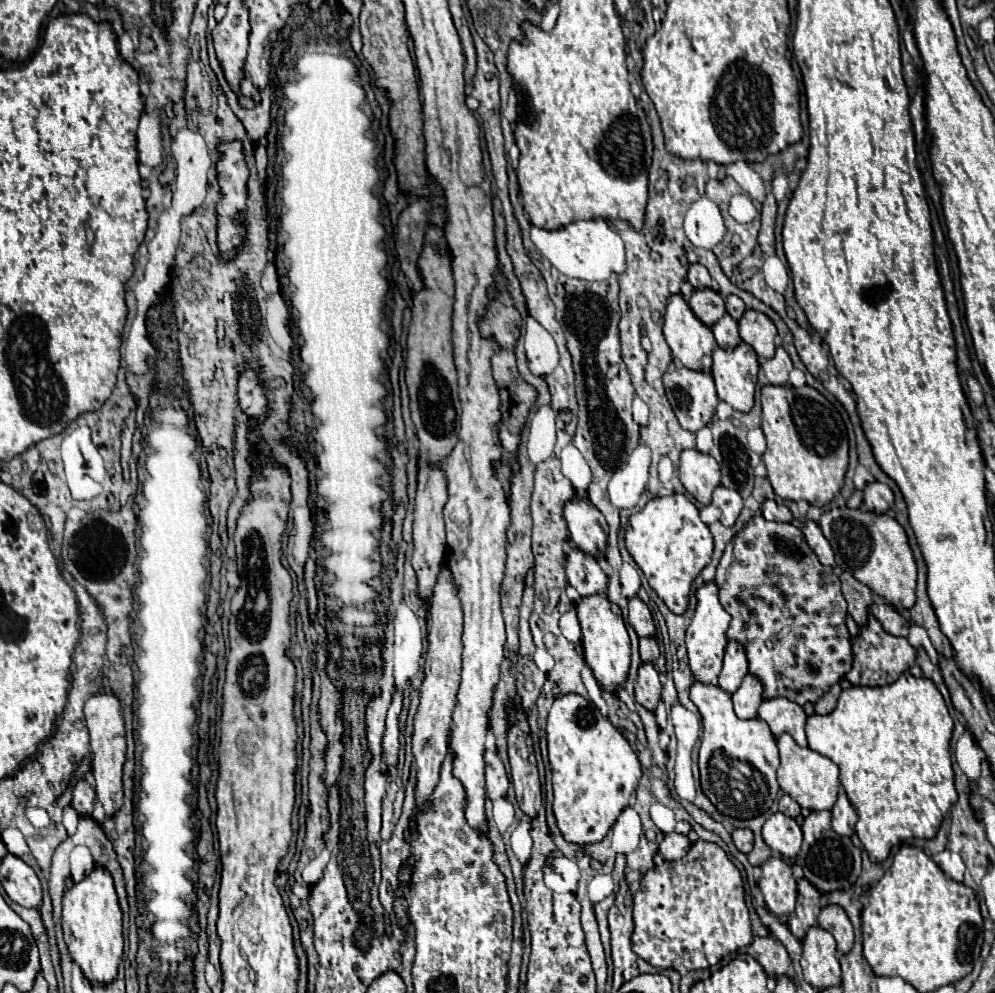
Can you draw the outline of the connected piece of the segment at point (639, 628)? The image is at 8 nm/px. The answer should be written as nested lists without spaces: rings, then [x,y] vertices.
[[[637,596],[629,598],[629,624],[635,628],[637,636],[653,636],[655,634],[655,624],[649,608],[645,602]]]

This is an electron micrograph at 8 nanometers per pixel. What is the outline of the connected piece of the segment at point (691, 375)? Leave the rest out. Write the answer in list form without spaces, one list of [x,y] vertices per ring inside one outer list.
[[[671,366],[663,374],[663,384],[675,416],[685,430],[697,432],[701,426],[709,424],[719,402],[715,380],[709,372]]]

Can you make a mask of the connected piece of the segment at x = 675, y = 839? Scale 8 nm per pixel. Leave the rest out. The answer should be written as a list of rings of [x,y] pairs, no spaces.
[[[669,832],[665,834],[663,842],[659,844],[659,852],[665,860],[677,860],[677,858],[683,858],[689,850],[691,842],[685,834],[679,834],[679,832]]]

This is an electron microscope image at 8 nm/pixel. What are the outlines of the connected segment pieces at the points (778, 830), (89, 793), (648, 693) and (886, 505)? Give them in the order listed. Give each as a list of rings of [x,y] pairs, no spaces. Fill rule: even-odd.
[[[775,812],[763,824],[763,838],[773,852],[793,858],[801,848],[803,834],[795,818],[785,816],[783,812]]]
[[[81,778],[73,788],[73,806],[81,816],[91,816],[91,812],[93,812],[95,790],[91,788],[91,784],[85,778]]]
[[[641,664],[637,672],[637,684],[635,684],[635,700],[643,704],[647,710],[655,710],[657,702],[661,698],[661,682],[659,672],[653,664]]]
[[[869,482],[863,490],[863,502],[869,510],[875,512],[887,512],[893,506],[893,492],[887,484],[881,482]]]

